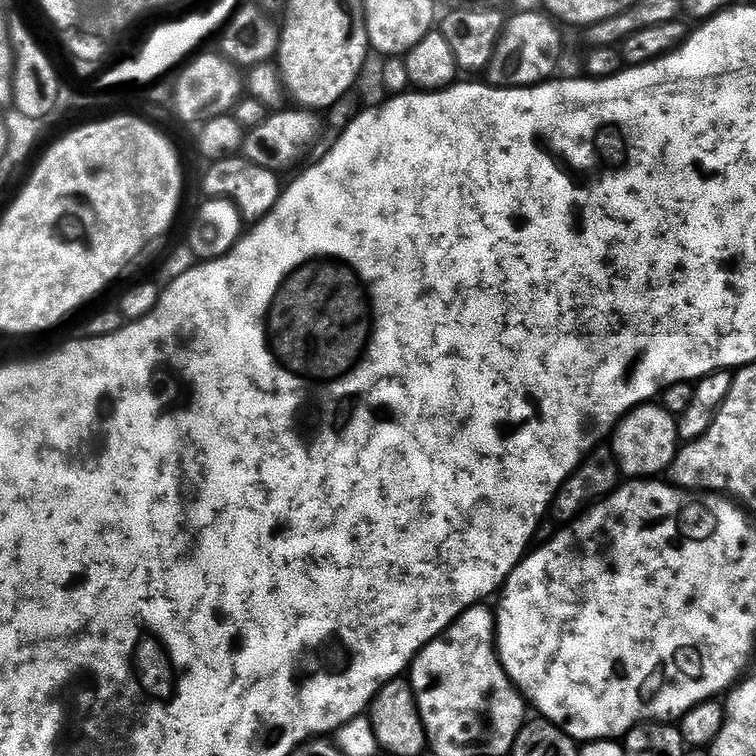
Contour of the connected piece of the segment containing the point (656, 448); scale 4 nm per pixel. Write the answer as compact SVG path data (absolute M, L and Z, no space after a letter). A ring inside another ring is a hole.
M656 402L641 404L633 412L627 412L610 437L610 447L621 473L628 478L656 478L667 473L681 443L676 422L677 417L671 416Z

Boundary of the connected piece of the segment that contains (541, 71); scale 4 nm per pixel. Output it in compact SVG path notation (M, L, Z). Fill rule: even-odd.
M547 11L520 12L507 21L504 35L486 69L487 83L496 88L533 88L557 75L560 55L564 52L564 40L560 37L561 25Z

